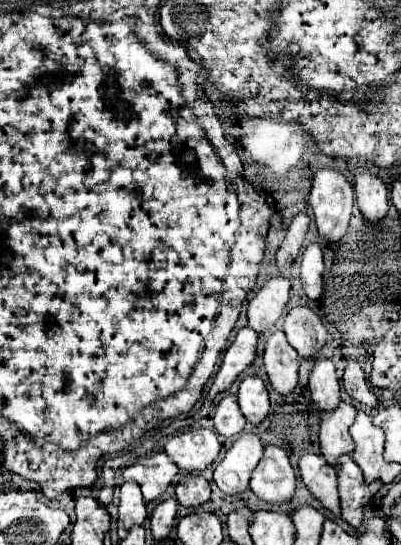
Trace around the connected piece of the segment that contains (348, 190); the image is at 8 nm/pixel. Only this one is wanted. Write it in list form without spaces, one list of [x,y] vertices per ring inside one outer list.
[[[318,169],[308,201],[312,205],[320,237],[326,239],[326,243],[340,241],[346,235],[352,215],[354,189],[350,181],[336,169]]]

